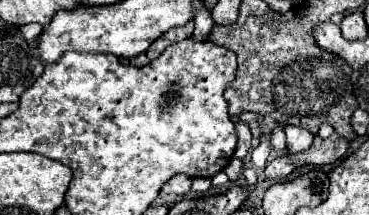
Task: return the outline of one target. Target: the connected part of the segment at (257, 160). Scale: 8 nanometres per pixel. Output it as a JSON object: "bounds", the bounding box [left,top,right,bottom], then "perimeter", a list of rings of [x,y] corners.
{"bounds":[250,140,272,168],"perimeter":[[[262,140],[262,142],[260,142],[260,146],[258,146],[258,148],[254,148],[254,150],[252,150],[252,154],[250,154],[252,166],[254,166],[254,168],[264,168],[264,166],[266,166],[266,162],[268,162],[268,158],[270,158],[270,152],[272,152],[270,142],[268,142],[268,140]]]}

